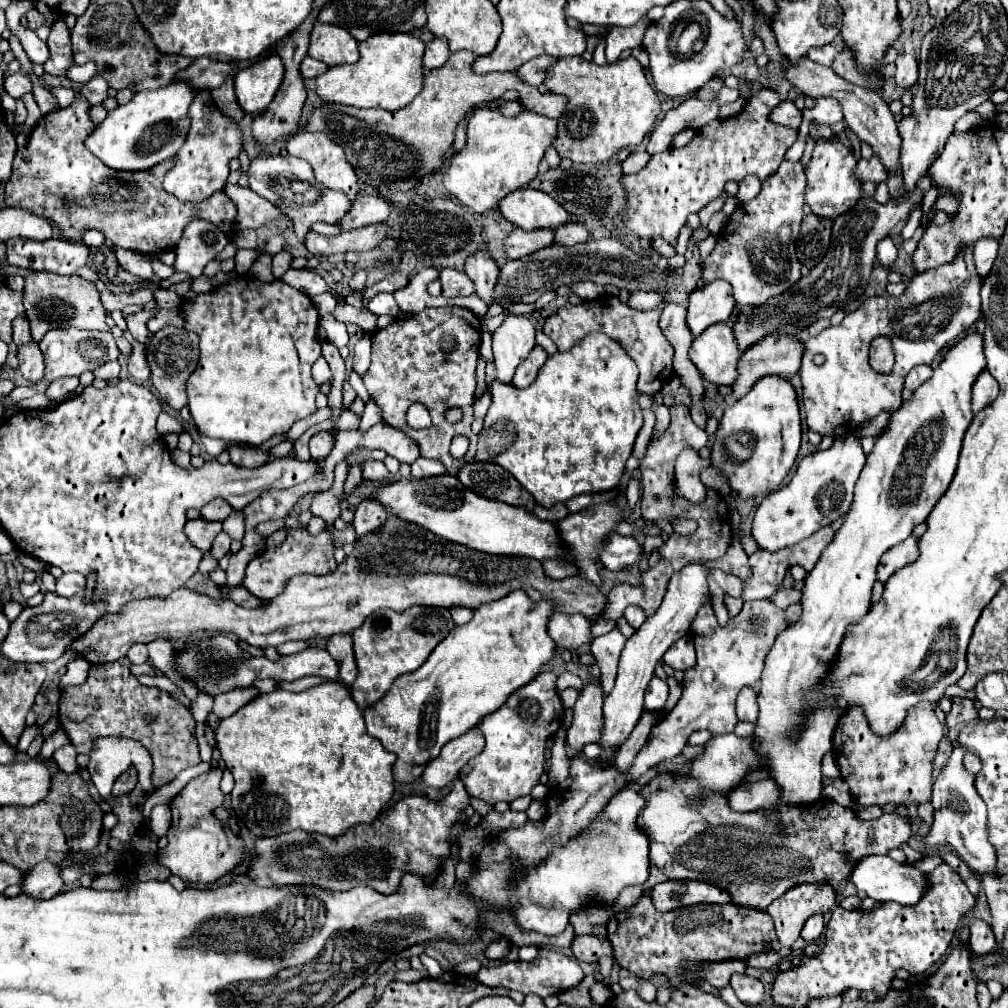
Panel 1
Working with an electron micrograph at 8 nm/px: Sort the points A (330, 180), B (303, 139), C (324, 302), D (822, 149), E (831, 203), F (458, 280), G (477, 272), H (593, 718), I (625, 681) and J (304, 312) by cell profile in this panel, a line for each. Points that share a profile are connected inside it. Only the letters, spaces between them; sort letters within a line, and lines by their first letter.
A B
C
D E
F
G
H
I
J

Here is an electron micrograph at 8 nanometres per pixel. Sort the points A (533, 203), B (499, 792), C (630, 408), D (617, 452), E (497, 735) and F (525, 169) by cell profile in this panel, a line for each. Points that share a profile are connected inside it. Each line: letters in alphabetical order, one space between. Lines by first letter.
A
B E
C D
F

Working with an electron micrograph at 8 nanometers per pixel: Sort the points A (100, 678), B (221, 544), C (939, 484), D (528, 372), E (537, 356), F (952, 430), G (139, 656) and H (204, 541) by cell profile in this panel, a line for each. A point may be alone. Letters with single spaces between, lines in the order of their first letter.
A
B
C F
D E
G
H

